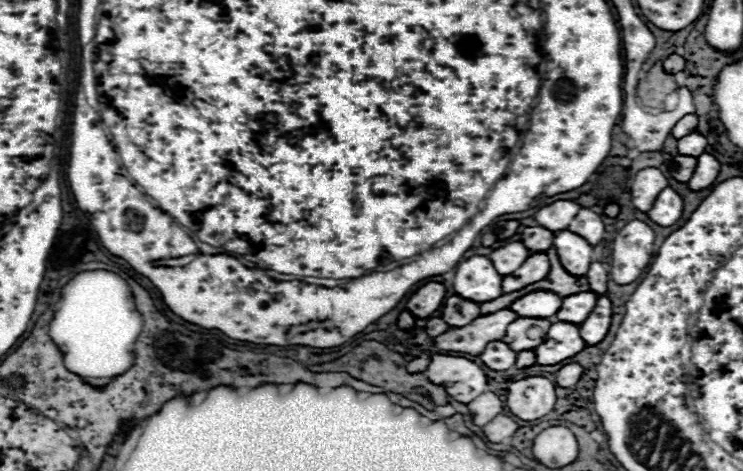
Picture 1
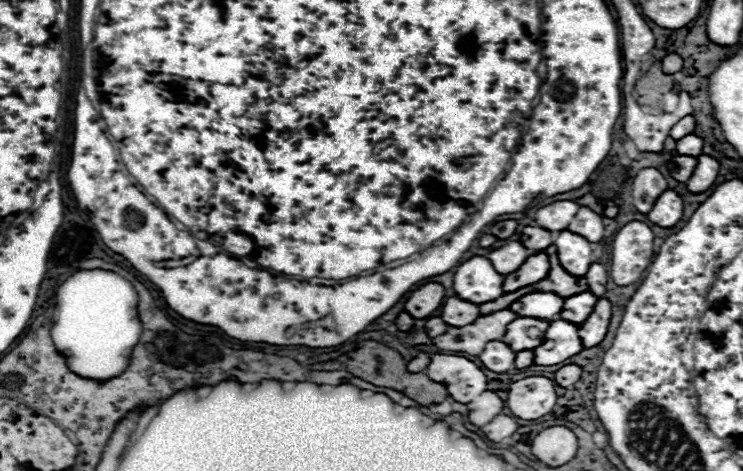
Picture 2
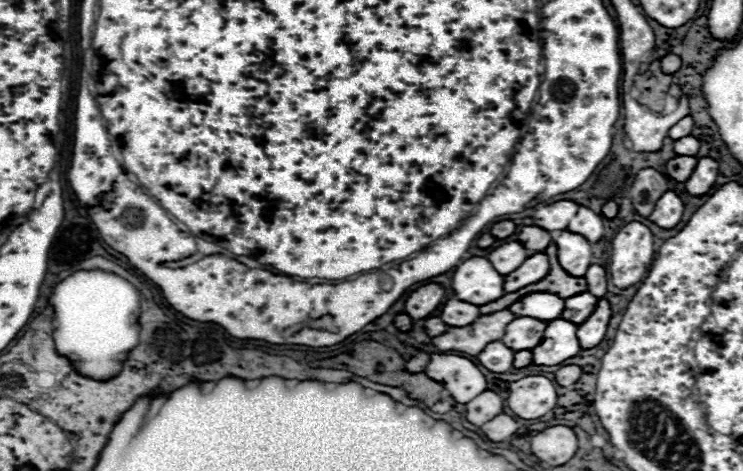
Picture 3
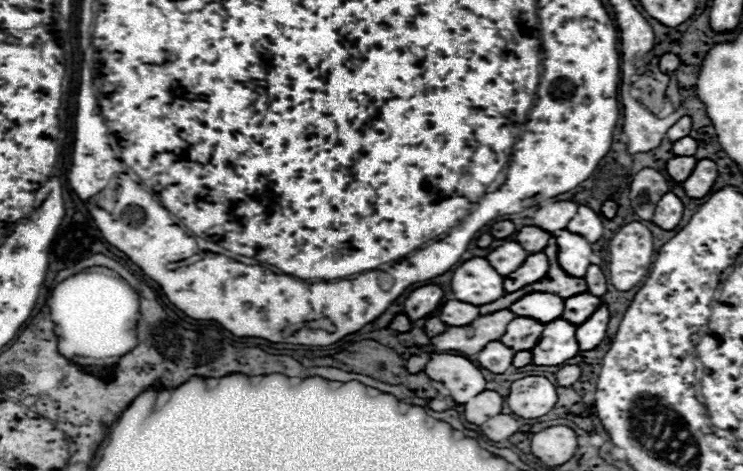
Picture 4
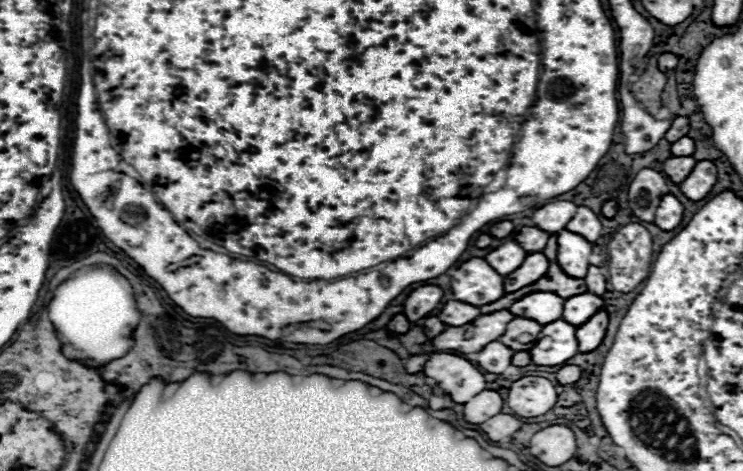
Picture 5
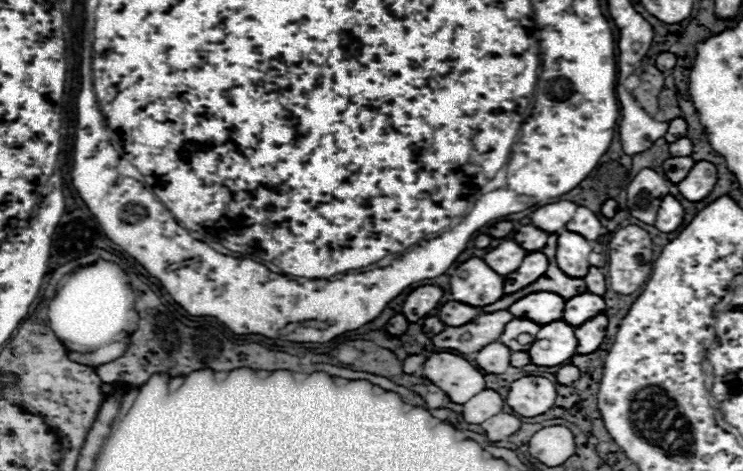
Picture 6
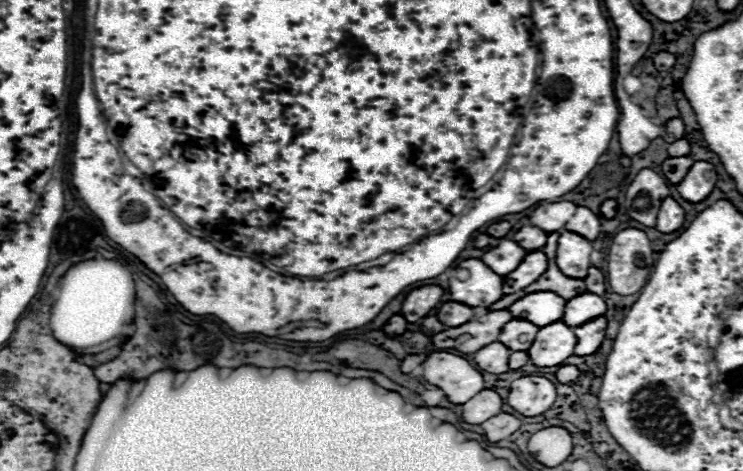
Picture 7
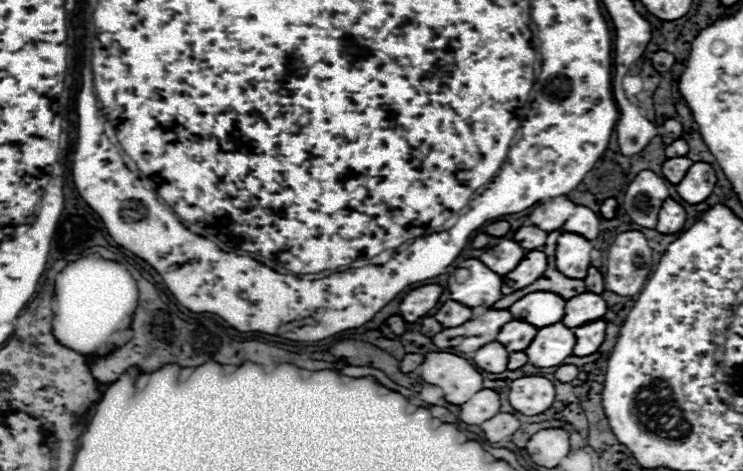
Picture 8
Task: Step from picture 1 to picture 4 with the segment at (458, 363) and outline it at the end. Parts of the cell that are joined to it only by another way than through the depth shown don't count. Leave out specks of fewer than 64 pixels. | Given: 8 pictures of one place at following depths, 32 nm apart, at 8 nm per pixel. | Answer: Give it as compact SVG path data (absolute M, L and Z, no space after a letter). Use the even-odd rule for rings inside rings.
M432 354L424 368L424 374L440 382L458 404L466 404L468 400L472 400L472 396L486 390L482 372L462 356Z

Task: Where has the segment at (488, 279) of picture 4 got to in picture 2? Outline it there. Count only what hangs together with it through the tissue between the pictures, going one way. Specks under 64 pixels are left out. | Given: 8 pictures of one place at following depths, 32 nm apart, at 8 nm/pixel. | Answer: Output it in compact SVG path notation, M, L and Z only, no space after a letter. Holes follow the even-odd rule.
M474 256L462 262L454 272L454 292L460 300L472 304L492 302L504 294L504 276L498 274L492 262L484 256Z

